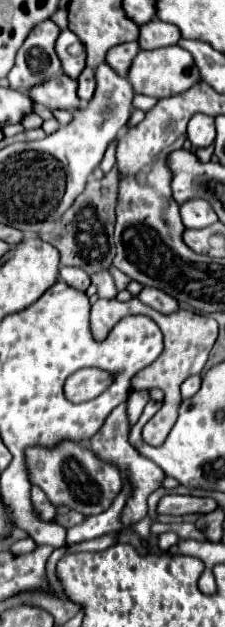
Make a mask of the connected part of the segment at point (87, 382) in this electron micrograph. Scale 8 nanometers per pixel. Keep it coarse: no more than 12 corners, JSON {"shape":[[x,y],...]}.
{"shape":[[101,369],[75,372],[65,383],[73,403],[95,399],[111,383]]}

